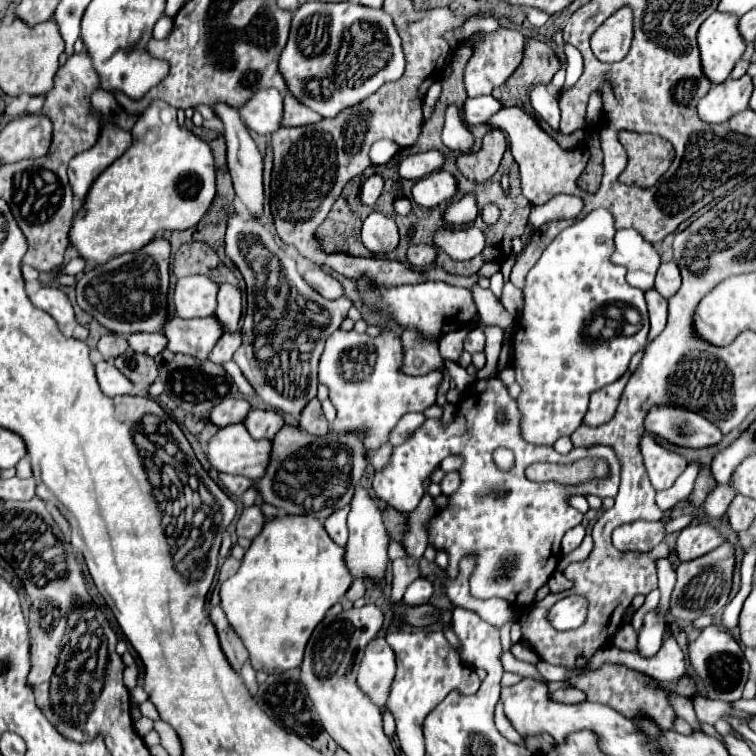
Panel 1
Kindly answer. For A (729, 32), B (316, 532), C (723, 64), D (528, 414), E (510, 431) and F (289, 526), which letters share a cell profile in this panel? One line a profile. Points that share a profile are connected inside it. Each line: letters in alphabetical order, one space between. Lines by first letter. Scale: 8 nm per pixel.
A C
B F
D
E

